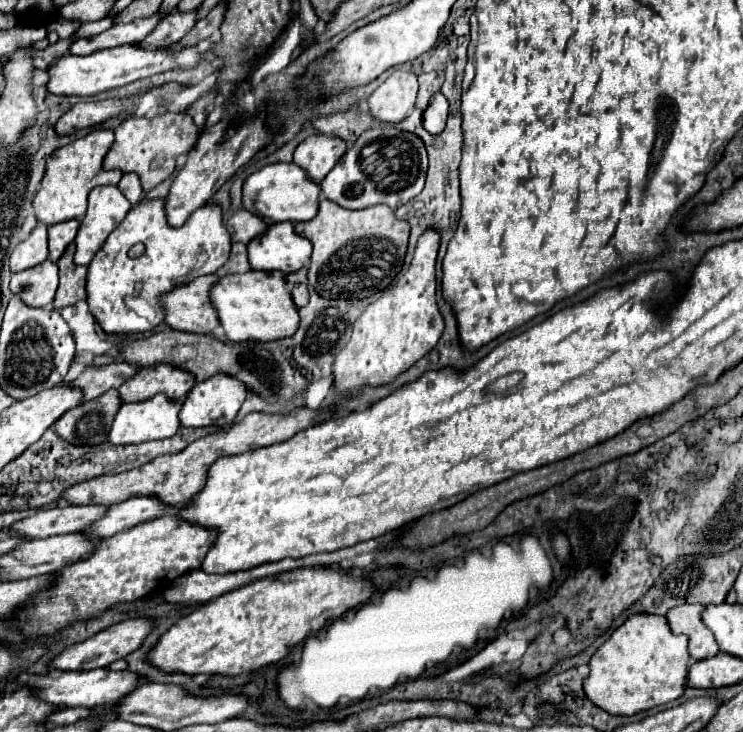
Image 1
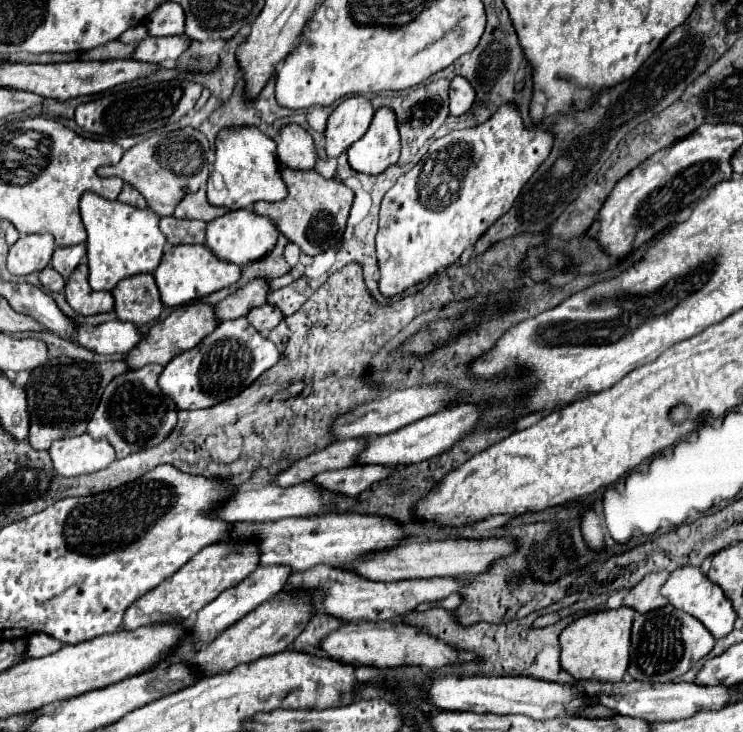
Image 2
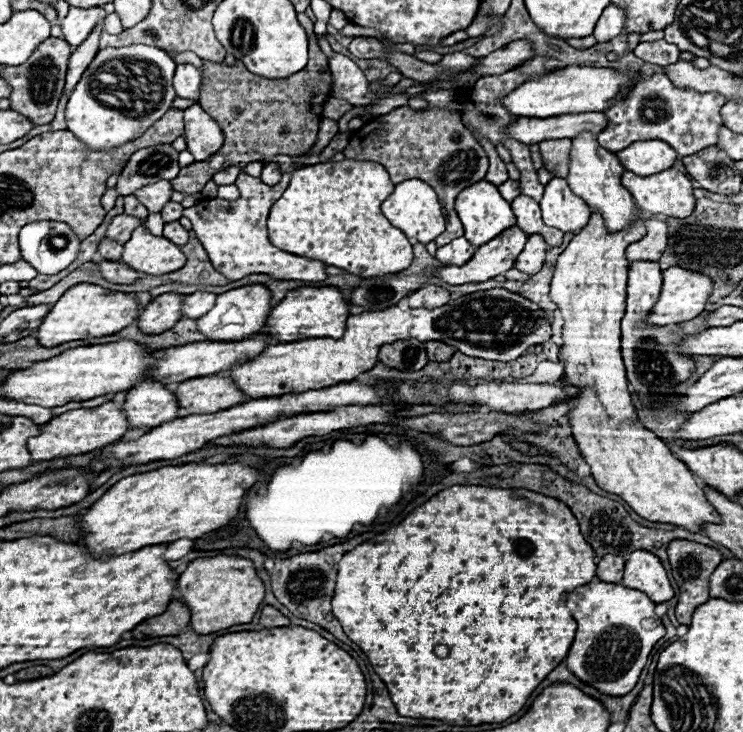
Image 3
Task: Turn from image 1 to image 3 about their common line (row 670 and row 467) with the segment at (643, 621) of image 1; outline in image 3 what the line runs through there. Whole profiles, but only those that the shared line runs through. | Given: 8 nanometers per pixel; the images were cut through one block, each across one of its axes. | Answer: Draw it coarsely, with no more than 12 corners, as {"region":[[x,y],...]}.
{"region":[[600,212],[558,256],[568,418],[602,490],[702,532],[720,514],[638,424],[620,354],[626,248]]}

